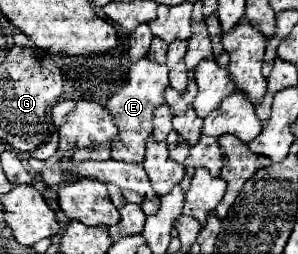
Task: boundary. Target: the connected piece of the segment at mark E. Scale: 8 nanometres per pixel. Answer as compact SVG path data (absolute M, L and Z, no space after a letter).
M142 57L140 61L132 63L128 71L128 83L114 93L108 101L106 107L114 119L114 125L118 127L120 139L114 143L112 157L120 161L130 161L130 163L142 163L144 161L144 143L152 135L152 119L154 119L154 109L164 103L162 91L168 85L168 67L160 65L148 57Z

